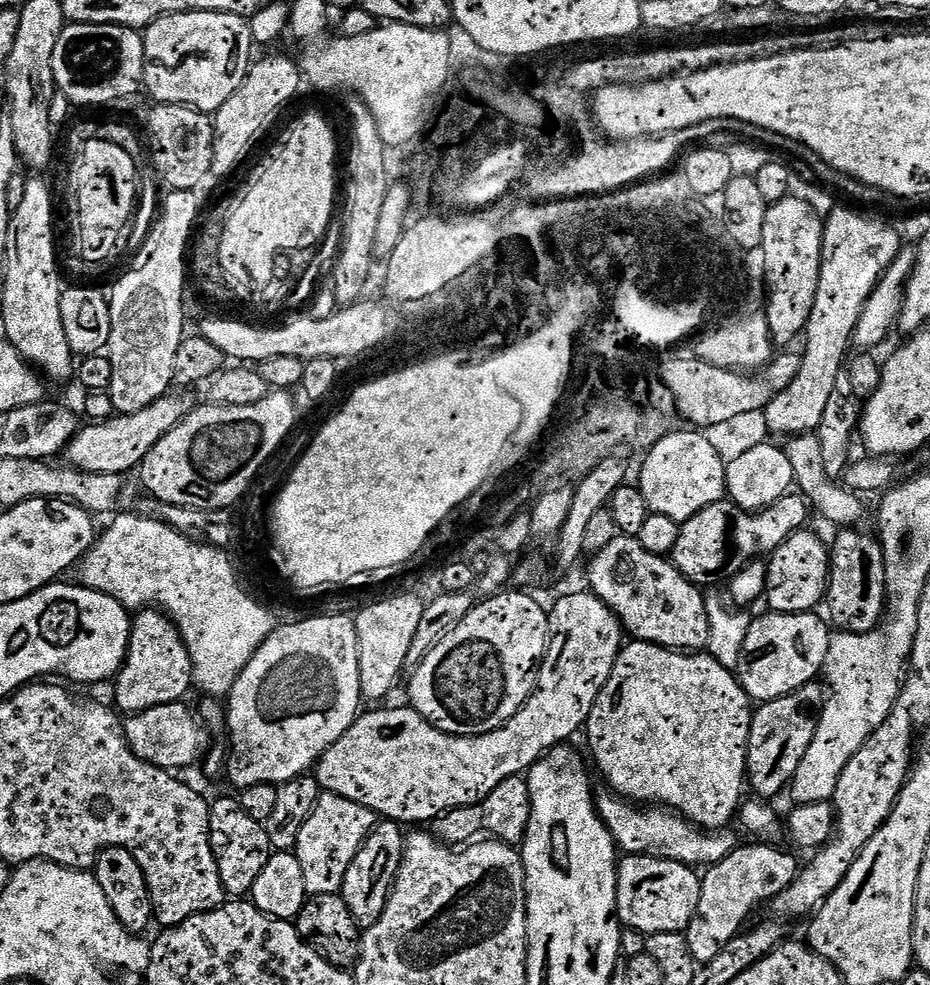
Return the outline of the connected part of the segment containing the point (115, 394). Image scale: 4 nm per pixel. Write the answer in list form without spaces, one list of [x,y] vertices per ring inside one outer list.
[[[173,191],[165,195],[164,209],[160,221],[152,228],[152,233],[144,240],[136,265],[113,286],[110,291],[108,309],[110,310],[110,342],[106,357],[113,367],[113,378],[107,390],[117,413],[129,416],[138,410],[146,410],[158,398],[169,395],[174,384],[174,358],[178,346],[186,335],[184,329],[184,276],[186,280],[186,257],[190,252],[190,241],[198,224],[201,197],[194,191],[190,196],[175,196]]]

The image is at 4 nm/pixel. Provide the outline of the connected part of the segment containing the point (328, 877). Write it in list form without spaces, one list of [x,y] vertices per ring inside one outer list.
[[[321,795],[314,814],[306,818],[302,834],[298,834],[295,851],[302,866],[302,878],[306,878],[309,897],[336,896],[343,889],[347,871],[363,847],[364,840],[371,835],[377,824],[376,813],[368,808],[341,796]]]

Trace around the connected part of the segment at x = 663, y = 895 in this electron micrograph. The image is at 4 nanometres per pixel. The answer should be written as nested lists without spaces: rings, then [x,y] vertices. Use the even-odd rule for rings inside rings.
[[[625,855],[619,861],[618,875],[616,903],[620,923],[625,929],[645,934],[684,932],[701,911],[702,876],[695,867],[659,860],[656,856]]]

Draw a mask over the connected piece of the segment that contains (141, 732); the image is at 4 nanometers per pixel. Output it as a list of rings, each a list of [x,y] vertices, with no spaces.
[[[187,703],[167,704],[166,706],[154,706],[150,710],[139,714],[132,714],[124,720],[124,733],[128,739],[130,750],[142,762],[153,764],[165,770],[177,770],[176,768],[188,768],[191,764],[199,765],[205,759],[210,744],[204,741],[205,725],[201,717],[195,711],[187,708]]]

